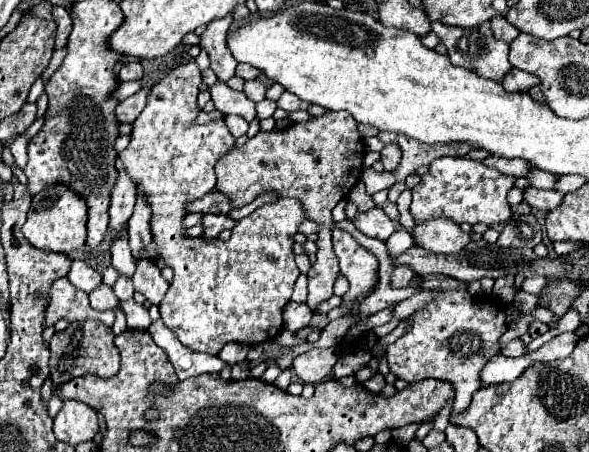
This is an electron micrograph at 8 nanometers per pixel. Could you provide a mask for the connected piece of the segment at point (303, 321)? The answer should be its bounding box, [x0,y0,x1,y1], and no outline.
[284,301,312,333]

